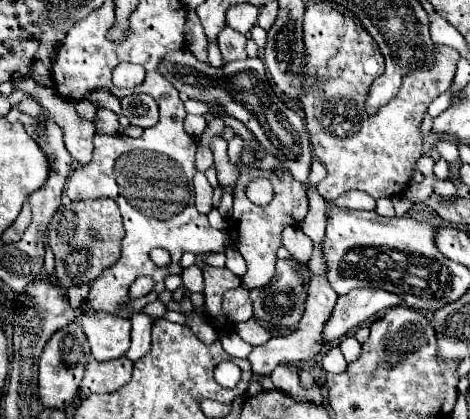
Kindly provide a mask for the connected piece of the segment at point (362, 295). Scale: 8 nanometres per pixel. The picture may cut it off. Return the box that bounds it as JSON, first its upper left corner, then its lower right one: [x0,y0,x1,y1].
[323,288,401,342]

